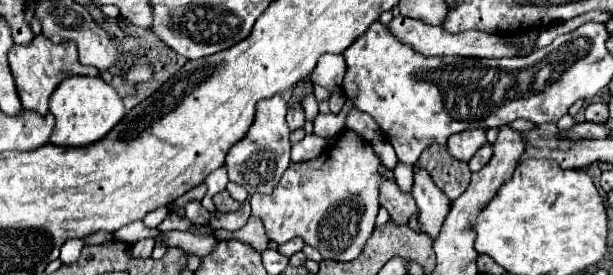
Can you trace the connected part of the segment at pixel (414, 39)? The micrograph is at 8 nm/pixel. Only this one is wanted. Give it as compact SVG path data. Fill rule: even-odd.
M405 16L393 18L387 28L399 42L411 46L423 56L471 56L471 58L513 58L517 56L517 46L511 46L507 38L499 34L485 34L485 32L449 34L441 26L429 26L425 22L417 22L415 18L405 18Z

